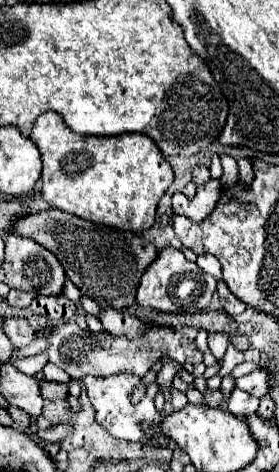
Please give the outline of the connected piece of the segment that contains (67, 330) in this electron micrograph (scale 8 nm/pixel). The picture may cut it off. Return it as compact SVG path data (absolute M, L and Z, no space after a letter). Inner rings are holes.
M63 323L63 325L51 327L51 329L49 327L37 329L35 337L47 341L45 355L49 357L49 363L61 367L73 379L83 379L85 375L109 377L109 375L119 375L119 373L133 373L133 375L143 377L149 371L151 363L159 361L163 355L169 355L171 359L179 361L181 365L187 363L187 361L191 361L191 363L201 363L203 361L203 353L195 347L195 343L187 341L187 339L181 339L169 327L149 325L145 337L133 341L133 339L123 339L123 337L107 339L101 333L83 331L77 323Z

